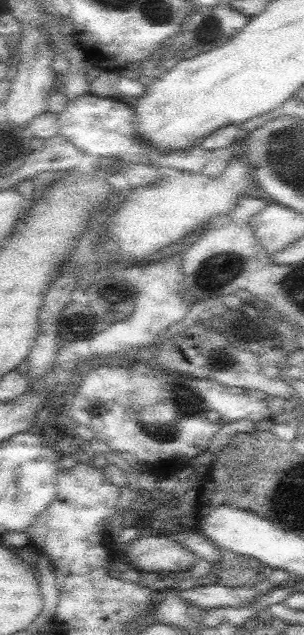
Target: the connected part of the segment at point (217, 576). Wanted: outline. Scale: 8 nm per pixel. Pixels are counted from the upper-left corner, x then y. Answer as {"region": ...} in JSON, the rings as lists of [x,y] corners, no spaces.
{"region":[[[219,548],[219,552],[221,560],[213,564],[211,572],[205,578],[197,580],[199,586],[221,584],[227,588],[239,588],[239,586],[251,586],[271,574],[271,568],[257,562],[255,558],[245,558],[223,548]]]}

